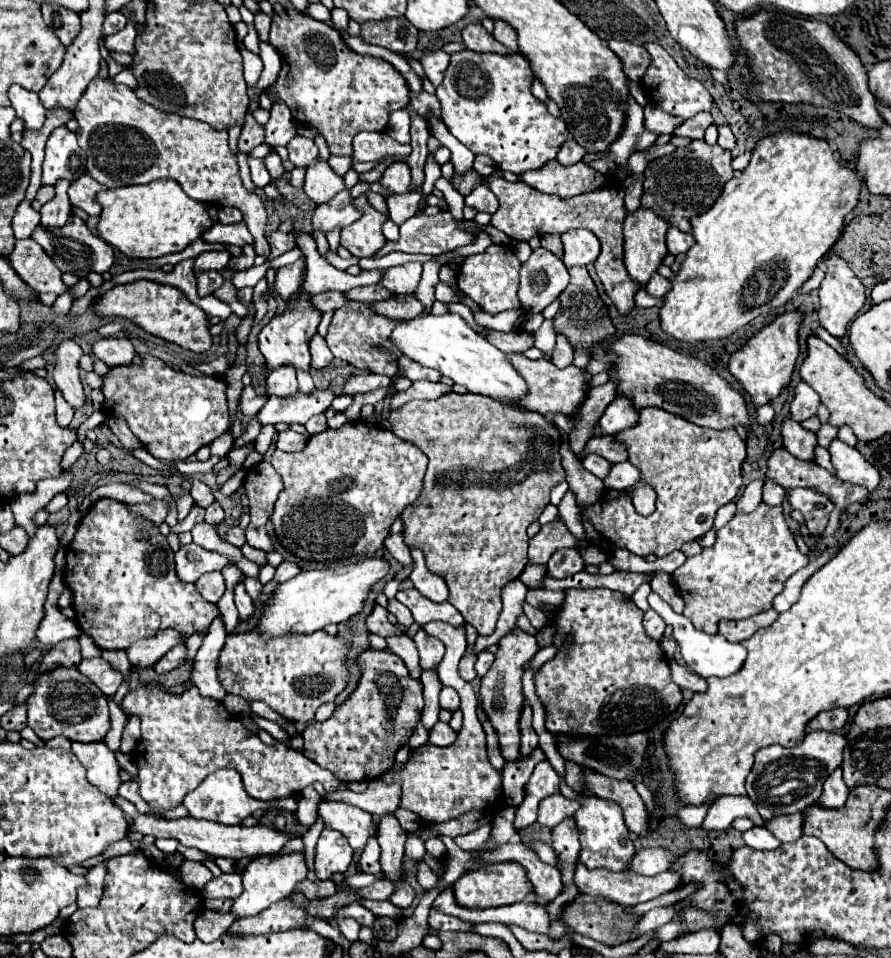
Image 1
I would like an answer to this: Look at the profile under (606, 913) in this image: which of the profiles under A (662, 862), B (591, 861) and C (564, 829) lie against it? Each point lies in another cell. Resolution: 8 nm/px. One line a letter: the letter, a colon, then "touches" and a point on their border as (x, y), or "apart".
A: apart
B: apart
C: touches (563, 909)

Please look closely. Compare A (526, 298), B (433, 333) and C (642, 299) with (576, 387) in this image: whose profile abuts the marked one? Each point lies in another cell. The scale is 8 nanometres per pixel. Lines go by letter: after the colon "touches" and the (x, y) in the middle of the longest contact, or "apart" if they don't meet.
A: apart
B: touches (520, 375)
C: apart

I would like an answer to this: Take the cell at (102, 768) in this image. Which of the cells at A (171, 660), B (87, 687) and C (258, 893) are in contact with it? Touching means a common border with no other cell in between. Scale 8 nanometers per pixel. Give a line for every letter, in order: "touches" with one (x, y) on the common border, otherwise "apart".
A: apart
B: touches (87, 742)
C: apart

